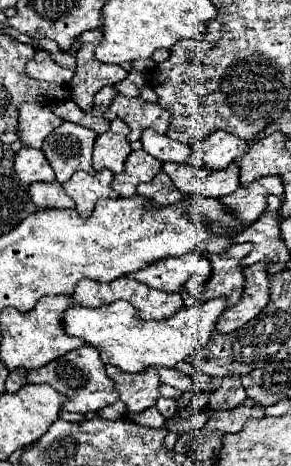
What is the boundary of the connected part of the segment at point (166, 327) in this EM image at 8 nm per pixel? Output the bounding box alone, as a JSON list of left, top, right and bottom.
[64,298,226,372]

